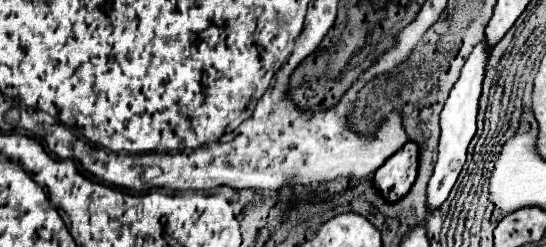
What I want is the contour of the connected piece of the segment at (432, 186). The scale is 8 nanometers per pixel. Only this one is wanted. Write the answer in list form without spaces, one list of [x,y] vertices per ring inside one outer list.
[[[485,42],[477,44],[475,50],[471,52],[471,56],[467,58],[463,70],[461,70],[461,76],[459,80],[455,82],[447,102],[445,102],[445,108],[441,112],[441,138],[439,138],[439,160],[435,164],[435,170],[433,170],[433,176],[429,178],[429,184],[427,184],[427,210],[433,212],[437,210],[445,198],[449,196],[463,164],[465,164],[465,156],[467,156],[467,146],[471,142],[471,138],[475,136],[475,130],[477,130],[477,102],[479,102],[479,96],[481,96],[481,84],[483,84],[483,76],[485,76],[485,66],[487,66],[487,60],[489,60],[489,52],[487,52],[487,46]]]

